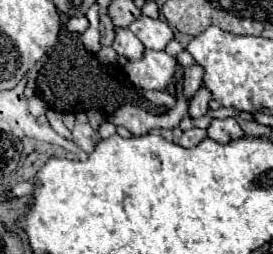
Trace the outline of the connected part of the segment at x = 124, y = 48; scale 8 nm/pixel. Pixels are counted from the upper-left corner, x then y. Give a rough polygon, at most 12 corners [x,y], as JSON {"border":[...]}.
{"border":[[115,29],[113,49],[129,61],[145,47],[129,29]]}

